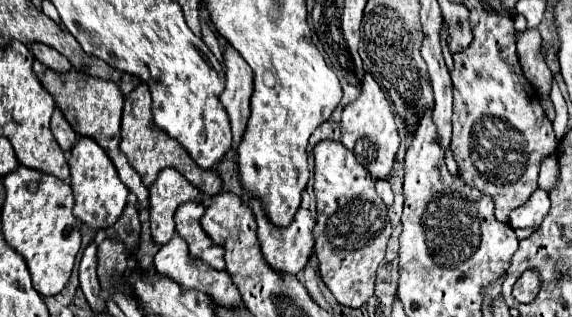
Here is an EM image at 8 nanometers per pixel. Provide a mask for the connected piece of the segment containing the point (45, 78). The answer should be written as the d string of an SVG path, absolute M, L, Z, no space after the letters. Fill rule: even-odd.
M33 63L33 71L37 73L41 85L51 93L51 97L55 99L55 103L59 105L59 109L63 111L65 119L71 123L71 127L75 129L77 135L87 135L91 139L95 139L105 153L111 157L121 181L129 187L131 193L135 193L139 203L147 203L149 201L149 189L143 185L141 177L137 175L137 171L129 165L129 161L125 159L123 151L119 149L121 143L121 115L123 115L123 93L119 89L117 83L113 81L105 81L105 79L97 79L91 75L81 75L75 69L67 71L67 73L57 73L57 71L49 71L49 67L45 67L43 63ZM77 79L85 81L85 87L79 89L77 87Z

